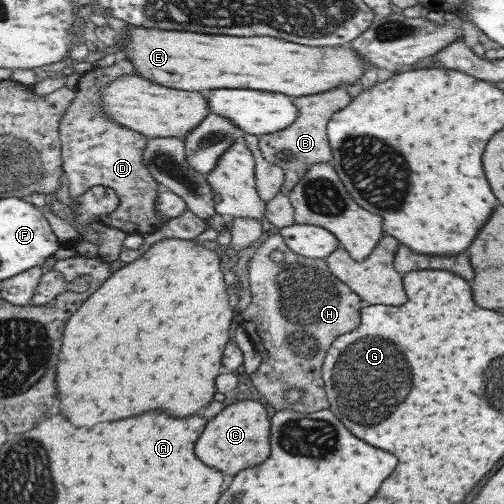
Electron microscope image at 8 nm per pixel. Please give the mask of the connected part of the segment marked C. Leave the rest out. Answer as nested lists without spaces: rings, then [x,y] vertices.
[[[237,400],[223,410],[217,420],[211,420],[201,442],[197,442],[197,456],[207,464],[231,476],[241,470],[263,464],[272,454],[271,422],[267,416],[267,408],[259,400]]]

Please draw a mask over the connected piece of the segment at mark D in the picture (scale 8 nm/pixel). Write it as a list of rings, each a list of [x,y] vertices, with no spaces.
[[[121,56],[109,67],[81,68],[81,77],[76,85],[76,100],[61,120],[60,138],[66,180],[73,204],[79,204],[77,198],[81,198],[93,186],[110,187],[117,192],[121,203],[113,213],[98,221],[130,234],[142,235],[151,234],[169,222],[157,210],[157,200],[164,188],[145,165],[143,152],[149,146],[149,137],[112,120],[101,105],[103,88],[107,88],[121,76],[133,74],[137,74],[137,67],[131,60]]]

